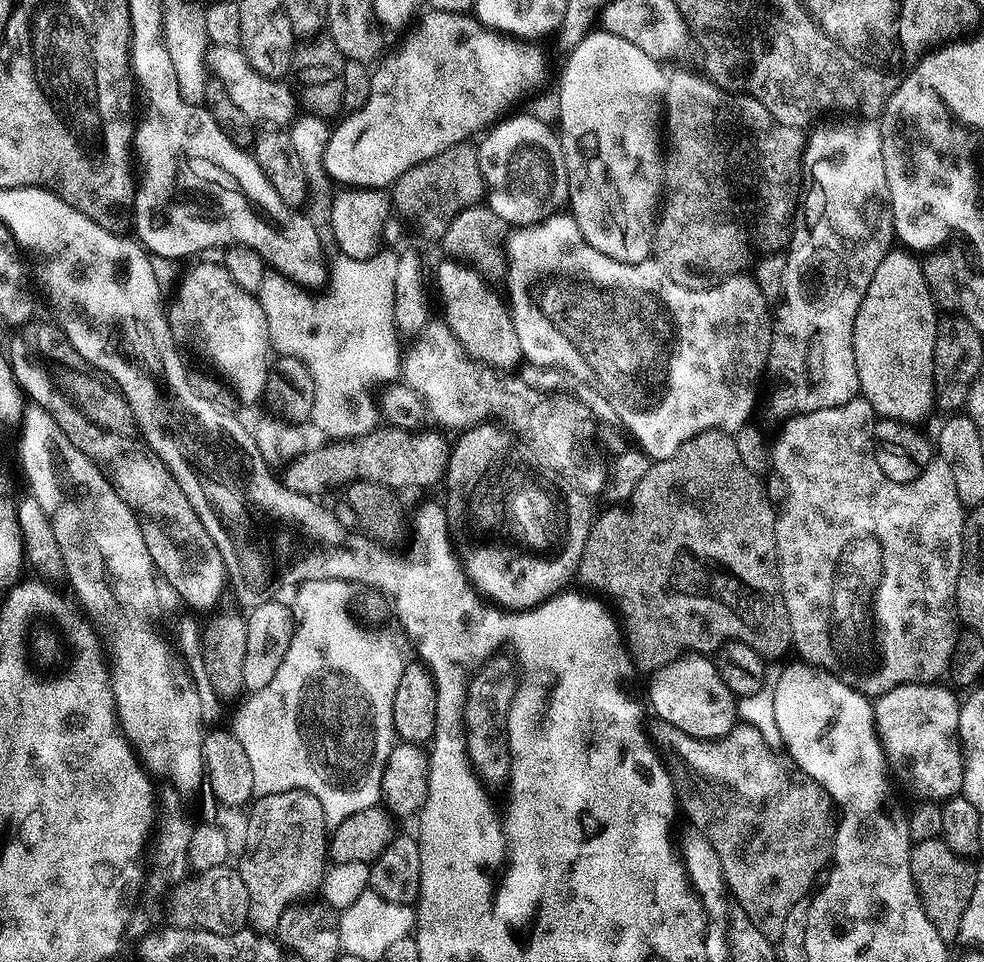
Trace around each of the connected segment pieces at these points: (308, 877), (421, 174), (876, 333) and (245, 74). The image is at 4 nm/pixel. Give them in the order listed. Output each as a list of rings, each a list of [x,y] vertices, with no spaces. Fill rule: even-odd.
[[[301,788],[253,799],[247,812],[248,833],[244,836],[244,853],[240,856],[238,871],[250,893],[248,924],[261,934],[272,934],[287,908],[319,893],[330,864],[330,830],[326,826],[326,814],[322,814],[322,802],[318,802],[312,792],[303,792]]]
[[[471,143],[452,144],[434,158],[416,164],[391,185],[392,207],[428,236],[442,238],[450,222],[462,210],[479,205],[485,199],[486,187],[479,166],[479,154]]]
[[[889,250],[876,273],[872,276],[869,292],[855,326],[856,364],[859,366],[860,391],[863,399],[872,404],[872,411],[877,417],[886,420],[899,420],[915,425],[916,420],[924,420],[932,412],[932,404],[937,403],[938,392],[930,382],[936,375],[936,337],[938,335],[938,305],[932,294],[932,286],[925,276],[925,265],[915,260],[908,250]]]
[[[212,44],[207,50],[207,70],[215,79],[224,83],[224,88],[232,96],[234,106],[246,114],[254,122],[260,122],[268,126],[284,126],[297,115],[298,96],[284,85],[283,79],[271,80],[258,74],[254,66],[250,66],[244,53],[237,46],[224,46]]]

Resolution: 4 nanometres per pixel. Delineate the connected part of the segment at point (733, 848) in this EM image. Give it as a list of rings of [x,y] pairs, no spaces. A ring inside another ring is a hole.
[[[656,718],[653,721],[653,724],[647,725],[646,731],[667,767],[669,764],[680,780],[686,779],[688,772],[692,772],[692,784],[697,789],[687,791],[687,798],[715,803],[716,808],[712,808],[712,836],[716,836],[716,845],[713,848],[720,848],[718,859],[722,874],[728,872],[724,883],[732,880],[727,885],[727,891],[730,893],[736,888],[731,894],[735,903],[744,900],[738,906],[739,911],[747,915],[752,912],[750,922],[762,930],[762,938],[778,942],[782,938],[786,916],[794,904],[803,901],[813,891],[812,883],[816,875],[829,867],[828,851],[834,843],[838,823],[837,817],[832,817],[832,797],[818,781],[796,767],[791,759],[768,746],[759,730],[751,724],[740,722],[725,736],[717,736],[714,740],[699,740],[697,736],[686,734],[662,719]]]

